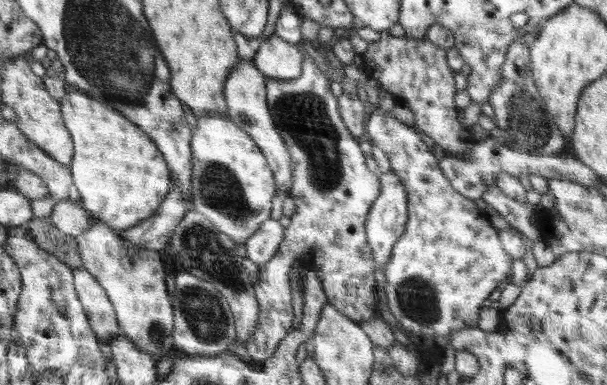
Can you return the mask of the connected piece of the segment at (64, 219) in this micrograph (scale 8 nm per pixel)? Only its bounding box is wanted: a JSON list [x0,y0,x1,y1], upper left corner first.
[49,200,90,237]

